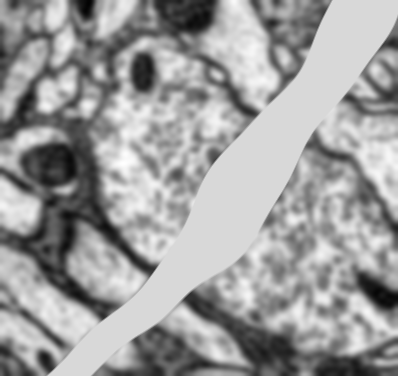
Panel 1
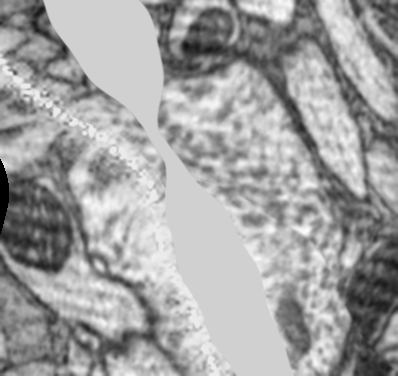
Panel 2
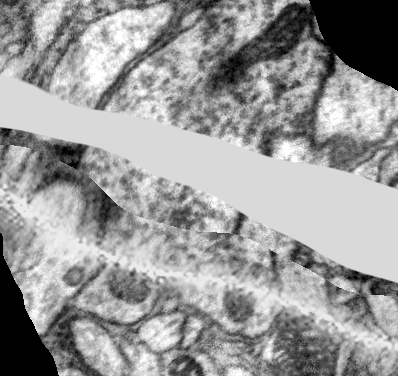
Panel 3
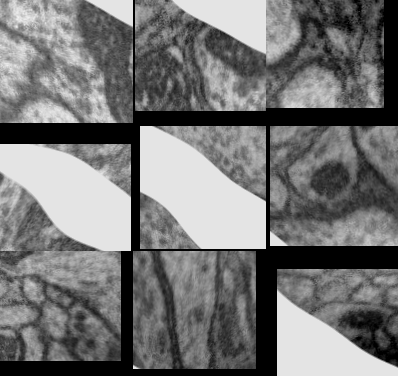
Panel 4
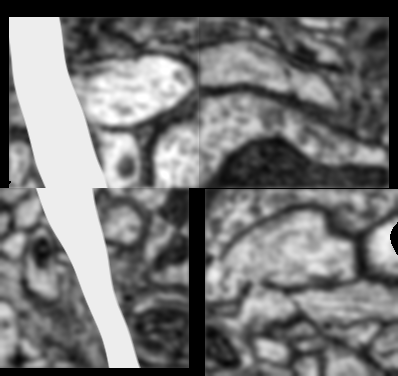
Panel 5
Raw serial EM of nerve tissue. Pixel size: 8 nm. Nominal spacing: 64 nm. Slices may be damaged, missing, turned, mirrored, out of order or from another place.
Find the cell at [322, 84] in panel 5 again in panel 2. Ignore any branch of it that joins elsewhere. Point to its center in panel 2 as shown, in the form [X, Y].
[309, 78]

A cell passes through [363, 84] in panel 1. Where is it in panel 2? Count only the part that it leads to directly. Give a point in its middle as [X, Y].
[79, 363]

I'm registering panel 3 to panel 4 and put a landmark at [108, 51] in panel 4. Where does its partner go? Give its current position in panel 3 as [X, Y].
[237, 69]

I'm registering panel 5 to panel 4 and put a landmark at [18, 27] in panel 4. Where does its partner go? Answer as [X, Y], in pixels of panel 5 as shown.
[247, 224]

